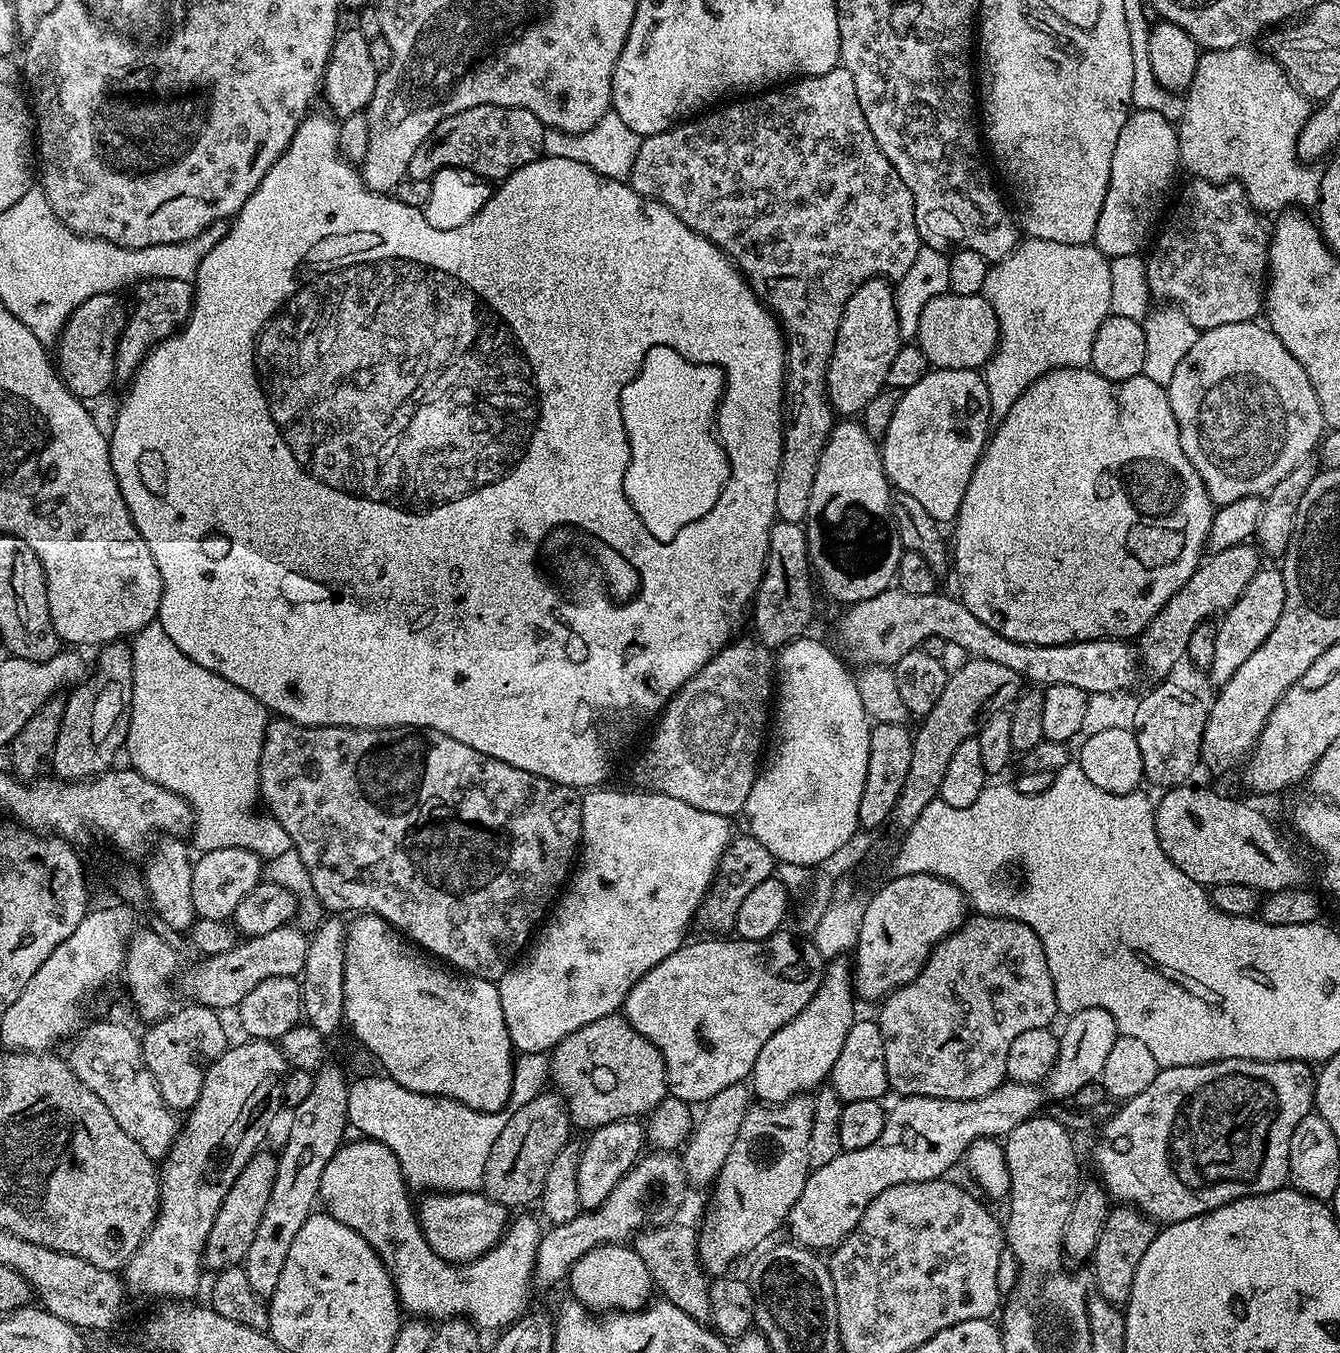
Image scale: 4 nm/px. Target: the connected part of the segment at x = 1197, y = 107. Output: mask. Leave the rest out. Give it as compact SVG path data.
M1241 46L1239 48L1214 48L1204 50L1199 53L1197 58L1197 69L1194 70L1193 80L1189 82L1184 96L1184 113L1178 122L1178 135L1180 137L1180 163L1183 171L1193 172L1191 175L1198 180L1208 180L1211 184L1237 183L1242 185L1245 192L1248 193L1248 201L1252 207L1261 214L1279 213L1289 206L1308 206L1304 204L1315 205L1320 199L1321 178L1323 169L1314 164L1301 162L1297 152L1297 142L1299 135L1302 134L1302 128L1306 126L1308 117L1314 111L1313 105L1308 97L1303 96L1298 89L1293 86L1291 80L1281 68L1277 60L1273 60L1271 55L1263 51L1255 52L1252 46Z

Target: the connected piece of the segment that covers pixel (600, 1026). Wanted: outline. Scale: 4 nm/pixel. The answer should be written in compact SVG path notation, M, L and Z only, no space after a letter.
M620 1014L598 1018L598 1022L590 1022L590 1026L582 1026L582 1030L574 1030L574 1034L558 1041L550 1053L550 1080L553 1085L556 1083L555 1091L568 1109L569 1121L583 1130L601 1128L619 1120L647 1117L669 1095L662 1054Z

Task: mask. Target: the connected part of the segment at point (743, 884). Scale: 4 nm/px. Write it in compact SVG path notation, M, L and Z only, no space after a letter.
M750 834L737 835L729 843L727 850L722 854L720 866L716 870L716 879L708 887L708 893L704 895L704 901L700 904L700 909L696 912L694 921L695 927L700 927L704 934L728 934L735 929L736 919L738 918L738 906L742 906L742 901L758 882L766 882L773 879L772 872L778 867L777 861Z

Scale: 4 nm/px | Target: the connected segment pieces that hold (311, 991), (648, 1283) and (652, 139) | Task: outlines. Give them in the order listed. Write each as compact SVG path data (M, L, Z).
M328 918L332 920L321 919L319 921L316 934L312 934L308 942L308 953L306 954L306 966L300 980L300 999L302 1001L303 1019L320 1036L331 1037L331 1032L336 1032L345 1023L344 1018L344 937L346 935L345 921L340 918Z
M624 1242L599 1244L594 1250L582 1254L568 1271L566 1284L572 1287L571 1295L596 1314L639 1312L654 1296L652 1275L646 1270L646 1262L638 1258L635 1247Z
M837 66L821 76L805 76L787 86L780 86L775 90L753 95L751 98L740 98L735 102L725 103L715 110L705 111L687 122L681 122L674 128L667 128L665 132L643 137L638 150L638 158L634 158L630 183L637 194L653 200L661 200L670 210L674 210L674 214L678 214L678 218L682 218L682 222L686 222L690 230L700 232L710 242L718 245L727 256L731 256L733 264L740 269L744 279L751 284L753 292L765 301L767 307L774 313L780 330L786 337L786 375L784 377L786 423L782 428L780 462L775 465L776 514L779 519L786 522L800 524L807 521L810 490L814 490L814 474L818 474L818 462L822 458L822 450L834 427L834 413L832 403L828 401L826 374L834 350L842 310L846 302L850 302L850 294L854 294L854 290L858 290L858 286L862 286L868 280L877 278L887 278L892 282L901 280L906 270L910 270L914 258L918 258L918 250L922 246L918 226L914 222L914 198L906 182L898 178L898 170L890 166L890 158L886 158L878 142L874 142L874 134L870 134L870 126L866 126L866 114L862 114L862 106L858 106L854 78L850 78L850 74L843 66Z

